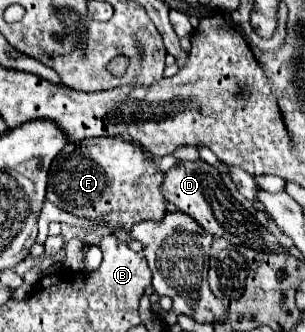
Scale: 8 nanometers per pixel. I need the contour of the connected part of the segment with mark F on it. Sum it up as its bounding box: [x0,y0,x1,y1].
[46,135,166,231]

